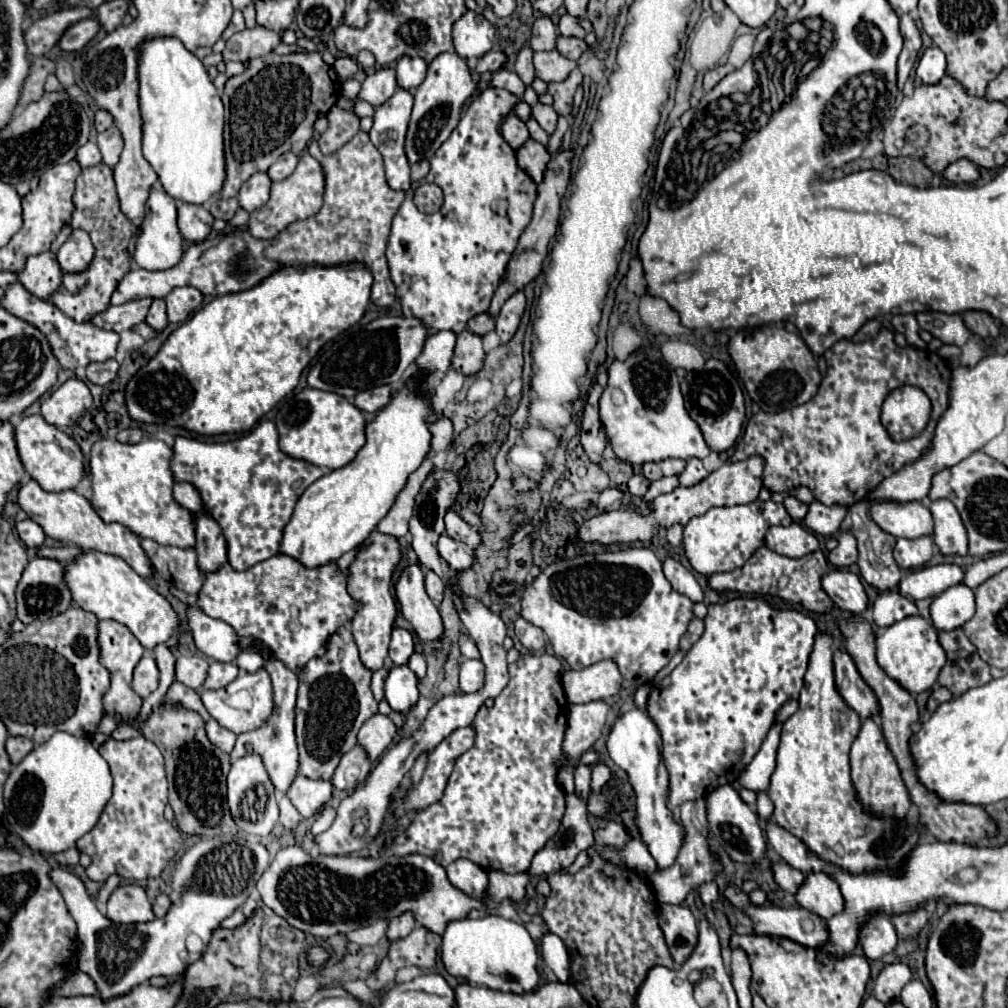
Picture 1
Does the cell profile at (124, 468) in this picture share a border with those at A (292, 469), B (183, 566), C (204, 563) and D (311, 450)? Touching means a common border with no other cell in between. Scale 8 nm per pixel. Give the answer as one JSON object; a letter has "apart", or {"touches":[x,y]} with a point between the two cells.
{"A":{"touches":[169,465]},"B":{"touches":[167,544]},"C":{"touches":[194,531]},"D":"apart"}

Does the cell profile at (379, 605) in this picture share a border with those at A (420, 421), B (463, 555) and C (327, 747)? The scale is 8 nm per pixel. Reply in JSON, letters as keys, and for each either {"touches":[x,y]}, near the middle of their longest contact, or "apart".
{"A":{"touches":[367,537]},"B":"apart","C":{"touches":[358,650]}}

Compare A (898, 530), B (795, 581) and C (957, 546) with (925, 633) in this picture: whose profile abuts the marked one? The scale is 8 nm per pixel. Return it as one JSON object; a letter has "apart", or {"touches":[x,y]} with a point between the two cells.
{"A":"apart","B":"apart","C":"apart"}

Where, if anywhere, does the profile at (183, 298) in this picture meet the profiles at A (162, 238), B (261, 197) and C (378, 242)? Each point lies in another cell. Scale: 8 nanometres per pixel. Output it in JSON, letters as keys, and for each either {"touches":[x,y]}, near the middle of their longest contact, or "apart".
{"A":"apart","B":"apart","C":{"touches":[185,285]}}

